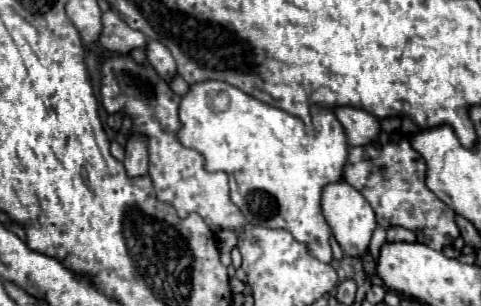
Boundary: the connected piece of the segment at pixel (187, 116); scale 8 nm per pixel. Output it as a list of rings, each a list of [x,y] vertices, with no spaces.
[[[216,80],[196,82],[190,86],[188,94],[182,96],[182,102],[180,102],[180,124],[182,126],[180,126],[180,132],[176,134],[176,138],[186,148],[194,148],[204,156],[206,172],[222,170],[226,174],[234,174],[230,194],[232,194],[234,204],[242,210],[242,214],[246,216],[246,220],[250,220],[250,224],[288,230],[298,242],[308,244],[312,256],[316,256],[320,262],[328,264],[332,260],[332,250],[330,250],[332,232],[320,210],[320,192],[328,182],[336,182],[342,178],[344,162],[348,156],[348,144],[346,144],[344,128],[336,120],[332,110],[312,106],[310,114],[312,126],[308,127],[298,116],[292,116],[270,104],[264,104],[238,88],[228,86],[226,82],[216,82]]]

